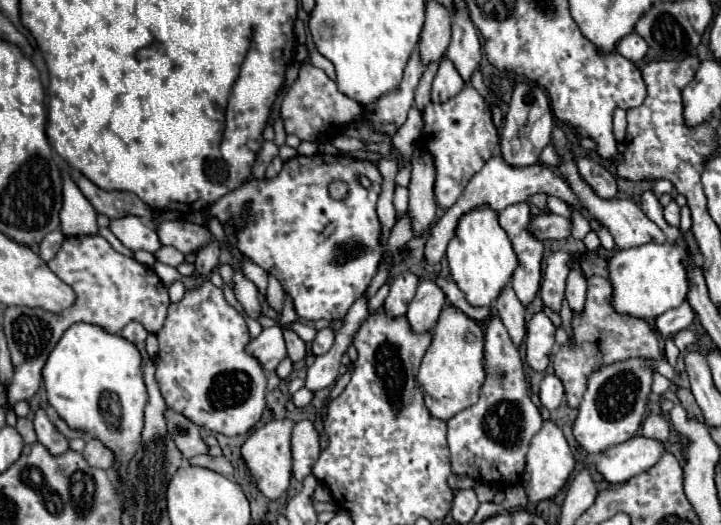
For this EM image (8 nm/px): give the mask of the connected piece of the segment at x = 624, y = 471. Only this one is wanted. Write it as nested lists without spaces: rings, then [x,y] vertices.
[[[632,437],[622,445],[606,449],[598,457],[594,469],[608,483],[628,481],[634,475],[650,469],[662,455],[664,455],[664,445],[660,441],[646,437]]]

